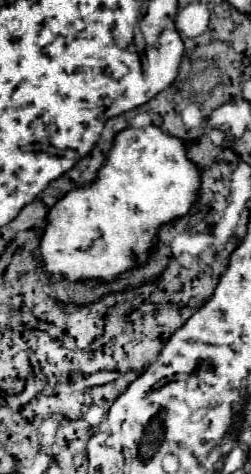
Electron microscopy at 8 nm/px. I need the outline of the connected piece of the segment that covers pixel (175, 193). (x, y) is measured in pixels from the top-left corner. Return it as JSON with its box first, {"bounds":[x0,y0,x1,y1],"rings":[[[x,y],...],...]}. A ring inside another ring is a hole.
{"bounds":[35,124,201,282],"rings":[[[149,124],[147,128],[125,128],[115,136],[95,182],[83,188],[73,188],[49,210],[35,256],[41,260],[41,266],[49,278],[67,282],[113,282],[121,274],[149,264],[149,256],[159,240],[161,226],[187,216],[199,198],[199,190],[201,168],[187,158],[185,140],[163,132],[155,124]]]}

